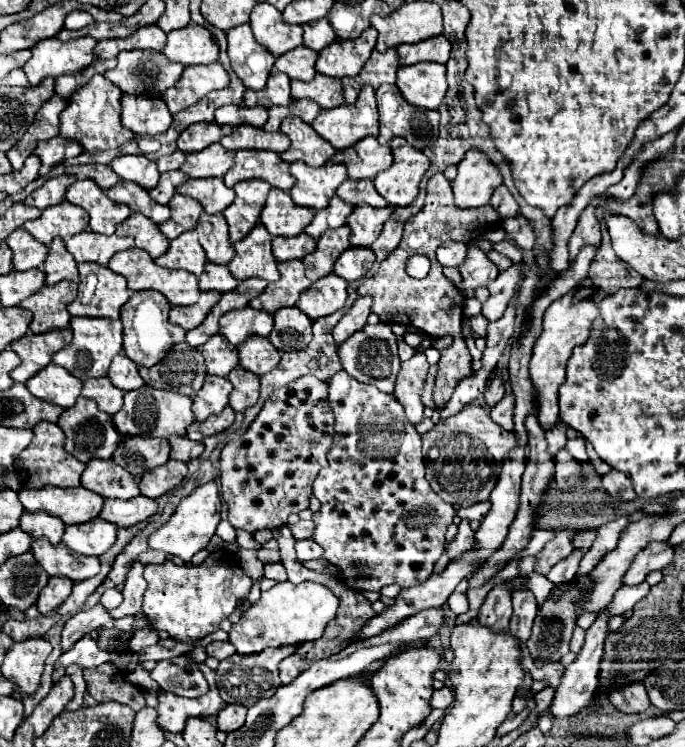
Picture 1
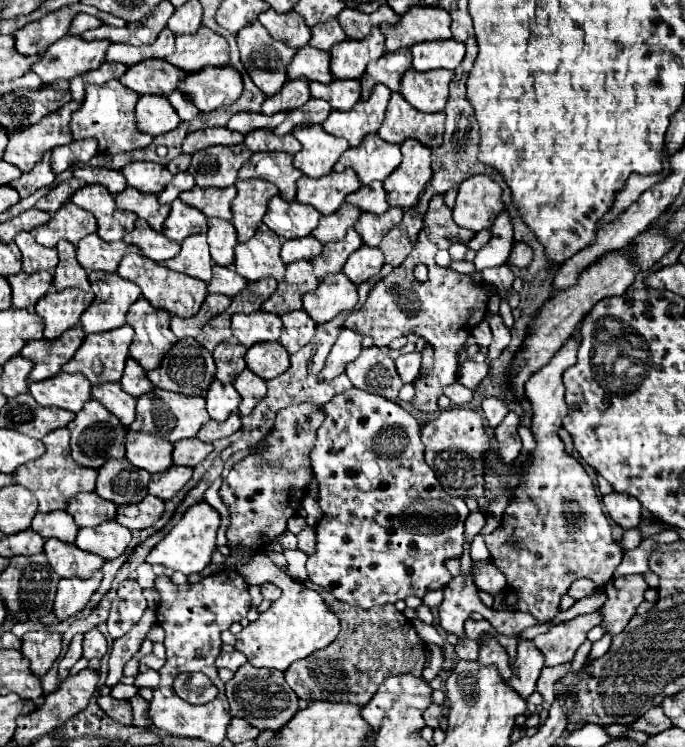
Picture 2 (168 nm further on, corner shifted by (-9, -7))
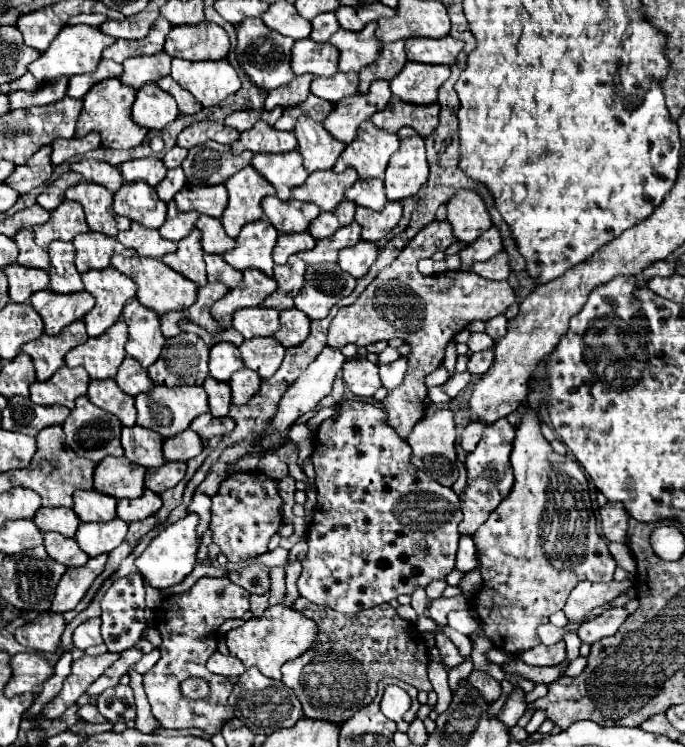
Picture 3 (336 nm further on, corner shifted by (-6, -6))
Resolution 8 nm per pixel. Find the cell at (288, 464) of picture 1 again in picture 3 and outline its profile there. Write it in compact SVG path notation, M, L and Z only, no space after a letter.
M256 471L232 475L222 483L218 495L212 497L212 541L220 547L222 555L226 555L230 563L264 555L268 551L270 537L278 531L282 521L280 505L282 499L274 479Z

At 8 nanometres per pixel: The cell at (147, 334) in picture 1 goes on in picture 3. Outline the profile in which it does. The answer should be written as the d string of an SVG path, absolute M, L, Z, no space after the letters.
M130 299L122 311L124 315L124 321L128 325L128 343L126 343L126 353L132 355L134 359L140 361L142 367L150 367L166 339L160 331L160 321L158 321L158 315L146 307L142 307L138 303L138 299Z

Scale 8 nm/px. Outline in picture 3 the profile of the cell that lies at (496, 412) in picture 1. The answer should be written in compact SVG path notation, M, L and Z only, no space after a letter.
M498 419L496 423L486 425L480 443L466 457L468 481L464 493L460 495L460 507L464 513L464 519L458 527L460 535L474 535L474 531L488 519L488 515L498 507L498 503L502 503L502 499L506 499L506 495L512 491L514 475L510 467L510 451L512 451L514 435L516 429L506 419Z

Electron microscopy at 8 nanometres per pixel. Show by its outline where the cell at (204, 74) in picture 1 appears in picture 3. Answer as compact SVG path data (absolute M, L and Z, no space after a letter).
M172 59L170 75L188 89L202 107L214 107L240 89L240 79L228 59L200 63Z

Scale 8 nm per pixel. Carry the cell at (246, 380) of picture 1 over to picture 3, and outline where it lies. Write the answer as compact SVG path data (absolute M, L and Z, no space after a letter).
M242 369L242 371L236 371L234 375L232 375L232 379L230 379L230 389L232 389L232 403L234 405L244 405L244 403L248 403L254 395L256 395L256 391L260 389L260 377L254 373L254 371L250 371L250 369Z

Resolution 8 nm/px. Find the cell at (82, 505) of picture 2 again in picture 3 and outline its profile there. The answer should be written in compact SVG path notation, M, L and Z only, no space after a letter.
M76 491L74 493L74 511L80 521L88 523L106 523L116 517L116 499L102 495L98 491Z

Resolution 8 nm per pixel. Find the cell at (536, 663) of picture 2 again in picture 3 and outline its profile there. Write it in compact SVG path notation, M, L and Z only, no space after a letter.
M516 687L516 689L508 695L508 699L506 699L504 707L500 709L498 719L502 719L502 723L506 723L506 727L510 729L510 727L514 727L514 725L518 723L518 719L524 715L524 711L526 711L524 691Z

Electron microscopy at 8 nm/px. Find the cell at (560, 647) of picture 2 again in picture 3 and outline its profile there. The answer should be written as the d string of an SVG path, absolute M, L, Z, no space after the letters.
M564 641L550 645L550 647L538 645L534 649L524 651L520 655L520 659L528 665L534 665L534 667L556 667L566 661L566 645L564 645Z

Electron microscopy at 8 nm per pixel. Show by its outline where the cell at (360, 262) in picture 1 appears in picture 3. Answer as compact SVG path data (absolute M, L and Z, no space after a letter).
M360 241L356 243L354 247L346 247L342 249L340 253L340 259L338 259L338 265L342 267L342 271L350 273L352 277L360 279L368 273L368 269L372 267L372 263L376 261L378 257L378 247L376 243L366 243L366 241Z

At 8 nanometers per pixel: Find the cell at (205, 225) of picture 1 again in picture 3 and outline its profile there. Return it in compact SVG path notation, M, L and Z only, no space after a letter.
M200 215L196 227L202 231L202 249L206 253L216 253L216 255L224 255L226 251L234 249L236 241L232 237L226 235L220 219L210 219L206 215Z

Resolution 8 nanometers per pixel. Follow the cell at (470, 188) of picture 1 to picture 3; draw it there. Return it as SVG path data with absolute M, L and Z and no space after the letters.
M462 189L448 203L448 223L452 225L454 237L458 243L474 243L484 231L492 227L490 215L484 201L476 191Z

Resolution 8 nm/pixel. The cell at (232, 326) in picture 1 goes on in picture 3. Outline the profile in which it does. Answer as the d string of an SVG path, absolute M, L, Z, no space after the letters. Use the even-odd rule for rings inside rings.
M250 307L234 313L234 329L242 333L244 339L252 337L268 337L278 331L280 319L278 311L266 309L266 307ZM266 331L266 333L264 333ZM274 331L274 333L268 333Z

